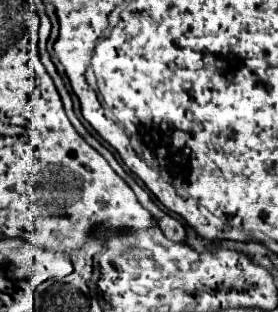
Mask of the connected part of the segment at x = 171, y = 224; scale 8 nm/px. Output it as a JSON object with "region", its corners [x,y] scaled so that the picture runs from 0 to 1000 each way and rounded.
{"region":[[[518,615],[518,667],[547,679],[547,692],[561,699],[561,712],[576,712],[583,744],[590,744],[612,769],[626,769],[626,776],[662,776],[662,769],[669,769],[669,731],[662,731],[662,718],[655,718],[647,705],[619,699],[619,692],[604,692],[597,679],[583,679],[583,673],[547,647],[547,635],[532,628],[532,615]]]}

